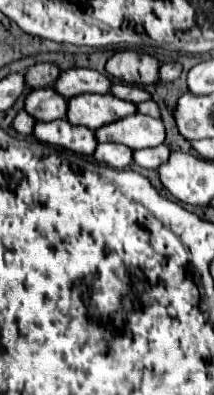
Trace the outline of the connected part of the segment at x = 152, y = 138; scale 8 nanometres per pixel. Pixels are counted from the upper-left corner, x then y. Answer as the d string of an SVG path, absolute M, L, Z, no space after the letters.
M137 113L99 127L95 131L95 137L99 143L123 143L131 149L157 147L165 141L165 125L161 119Z

